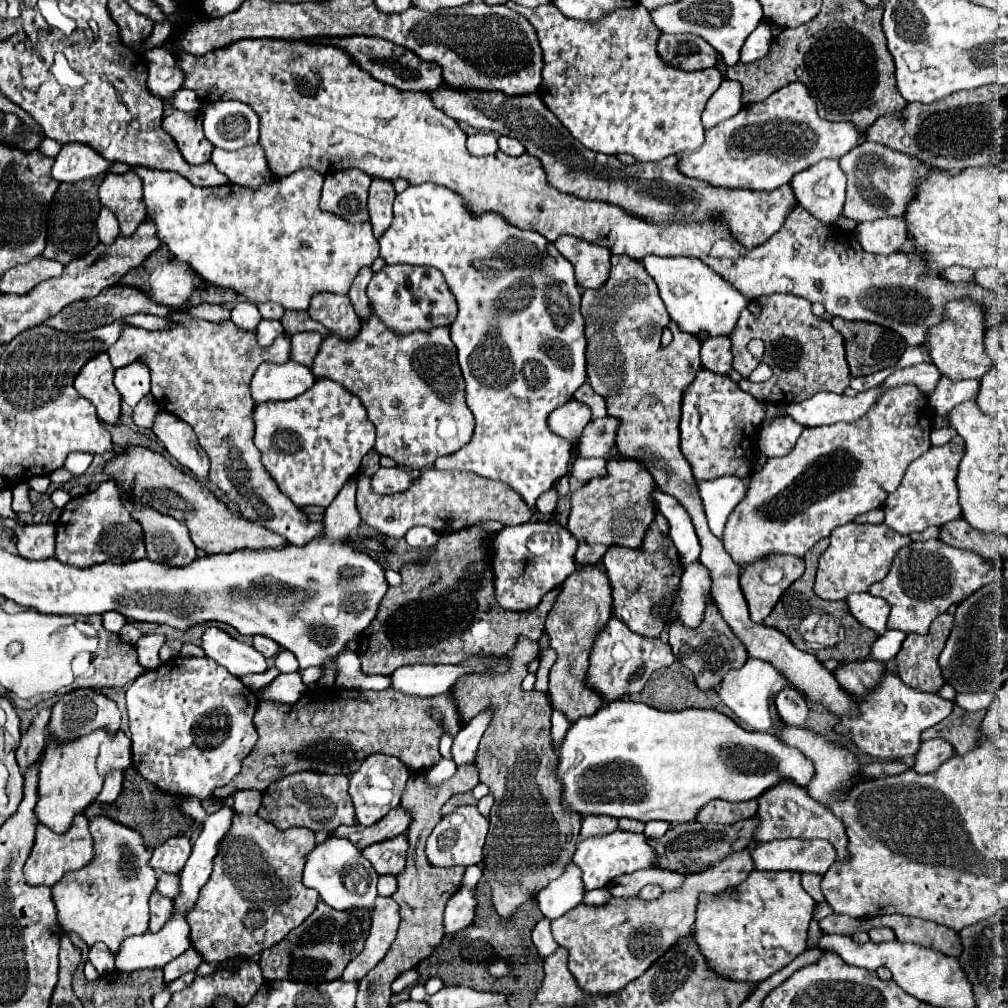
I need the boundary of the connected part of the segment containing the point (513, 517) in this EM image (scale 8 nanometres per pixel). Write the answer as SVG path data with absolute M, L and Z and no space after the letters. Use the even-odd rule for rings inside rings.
M434 467L426 469L424 475L408 491L398 493L398 495L376 495L371 489L371 478L360 474L357 478L356 509L360 513L362 523L366 523L380 535L396 537L396 539L404 537L406 531L416 525L436 529L436 533L440 533L440 531L452 533L452 531L460 531L460 529L478 525L482 521L500 521L502 525L520 525L520 523L530 521L534 515L532 509L526 509L526 503L522 501L522 497L518 497L518 493L514 493L514 489L510 489L510 485L502 485L502 481L490 481L490 479L478 477L476 473L470 473L470 471L440 471Z

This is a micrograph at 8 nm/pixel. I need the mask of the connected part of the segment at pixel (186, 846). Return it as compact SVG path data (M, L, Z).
M172 837L170 841L158 845L152 853L150 859L150 867L154 867L156 871L164 871L164 873L174 873L178 875L186 863L186 859L190 857L192 845L186 837Z

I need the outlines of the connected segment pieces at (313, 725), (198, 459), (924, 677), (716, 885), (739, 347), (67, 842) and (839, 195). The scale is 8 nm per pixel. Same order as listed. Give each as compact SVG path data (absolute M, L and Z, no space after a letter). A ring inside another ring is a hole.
M314 687L308 689L294 705L276 703L276 701L260 701L256 715L254 715L254 727L258 733L258 741L246 761L242 761L242 769L234 781L214 791L214 799L226 799L238 791L254 789L254 791L266 791L266 787L286 775L298 773L298 771L316 771L316 773L342 773L352 775L362 761L372 753L386 753L398 757L408 769L428 769L440 761L438 743L442 733L450 733L452 737L462 729L462 719L458 715L458 709L454 705L454 699L450 693L438 695L438 697L406 697L404 693L398 693L394 689L386 691L358 691L358 689L344 689L344 687ZM434 707L444 717L444 727L438 725L430 715L428 709Z
M160 409L156 413L154 425L152 425L154 435L162 441L166 451L186 469L190 469L200 481L208 477L210 461L202 447L198 445L194 429L186 425L182 419L174 417L172 413Z
M942 615L938 619L934 619L934 623L930 625L930 631L926 635L916 635L916 633L910 633L904 643L902 643L902 649L900 653L894 657L896 661L896 673L898 677L912 689L916 691L926 691L926 693L936 693L942 685L944 685L944 679L942 679L942 673L940 673L940 665L936 663L938 661L938 655L940 651L944 649L944 643L950 635L950 627L952 627L952 617L950 615Z
M750 847L742 849L740 853L732 853L730 857L724 857L718 861L718 865L708 867L706 871L698 875L688 875L682 883L682 889L674 893L662 893L654 901L642 901L640 897L628 897L628 899L610 899L606 905L600 905L598 909L590 909L590 905L576 905L562 917L552 921L552 935L556 943L568 951L568 968L578 987L584 989L588 995L612 995L620 989L624 989L630 981L634 981L638 975L642 975L658 957L662 957L668 949L672 949L682 937L688 937L692 933L694 925L694 913L696 913L696 901L698 893L718 893L728 887L734 887L742 883L750 873L754 871L754 861L750 857Z
M774 293L774 295L752 299L746 305L746 309L740 313L740 319L734 327L734 333L730 333L730 341L732 341L732 355L734 355L732 367L742 375L742 381L738 385L740 385L742 391L752 393L752 397L756 397L760 403L798 403L798 401L804 401L804 399L808 399L808 397L812 397L820 391L844 393L844 389L850 385L850 369L848 369L848 363L846 363L846 357L844 357L842 335L838 331L834 331L834 327L828 321L814 317L812 303L802 299L802 297ZM754 337L760 337L764 341L766 351L764 351L762 361L772 367L772 377L766 383L752 383L748 379L750 373L760 363L756 357L752 357L748 353L748 343Z
M76 815L70 831L64 833L64 835L50 831L46 825L38 825L36 843L32 847L32 853L26 861L26 865L24 865L26 883L28 885L48 885L48 887L52 887L66 873L86 867L92 859L94 859L94 843L92 843L92 835L88 831L88 819L84 815Z
M826 159L802 173L796 173L790 181L792 193L802 207L822 223L836 223L844 207L846 179L842 177L838 159Z

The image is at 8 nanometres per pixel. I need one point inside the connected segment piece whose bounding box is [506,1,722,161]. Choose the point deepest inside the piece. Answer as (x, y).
(604, 80)

